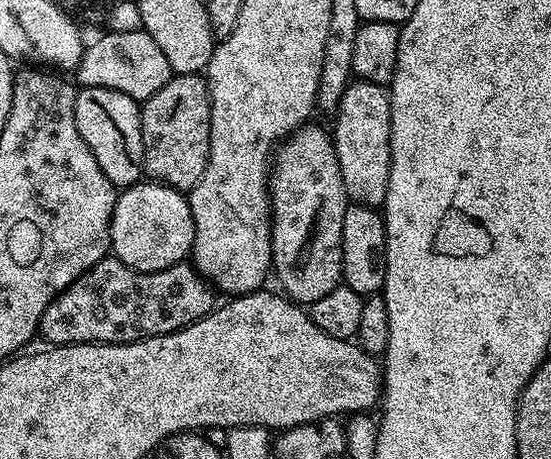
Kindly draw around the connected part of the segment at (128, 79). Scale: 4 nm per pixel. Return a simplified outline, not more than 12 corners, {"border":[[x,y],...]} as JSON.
{"border":[[143,29],[85,47],[79,87],[145,100],[172,71]]}

